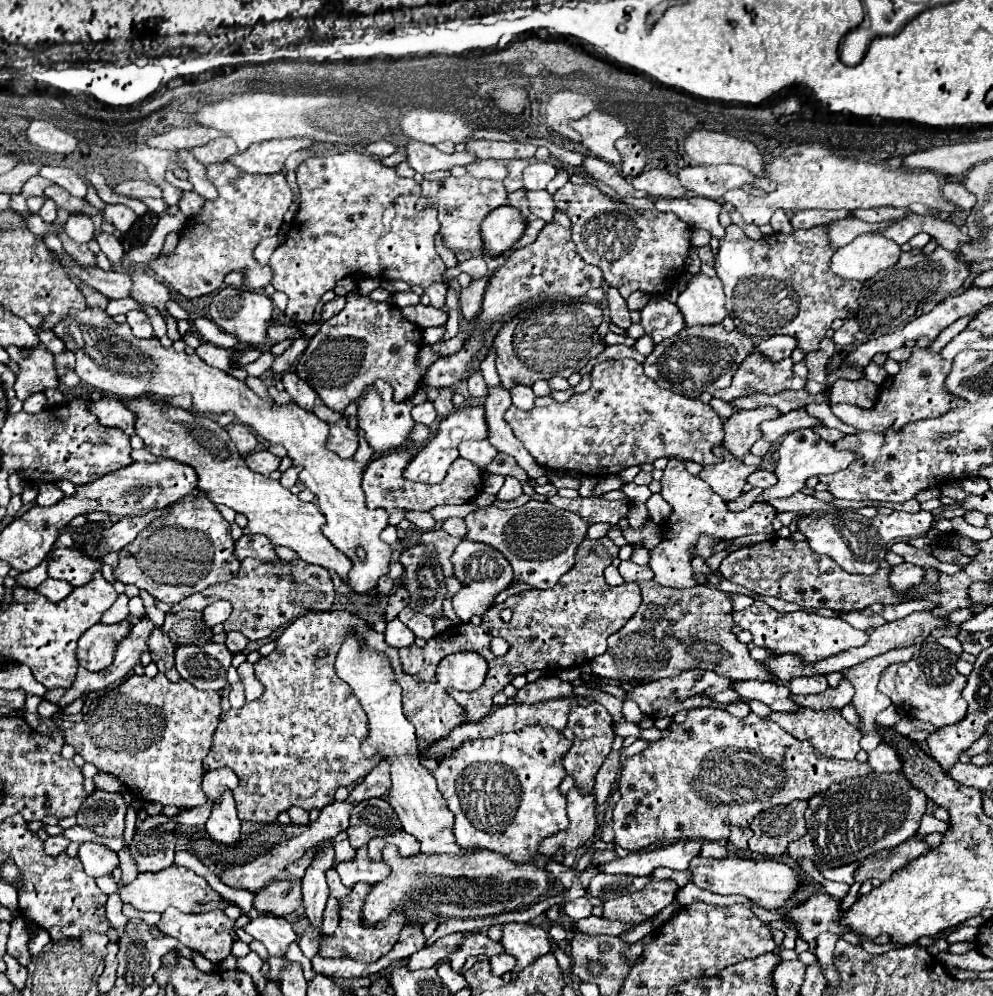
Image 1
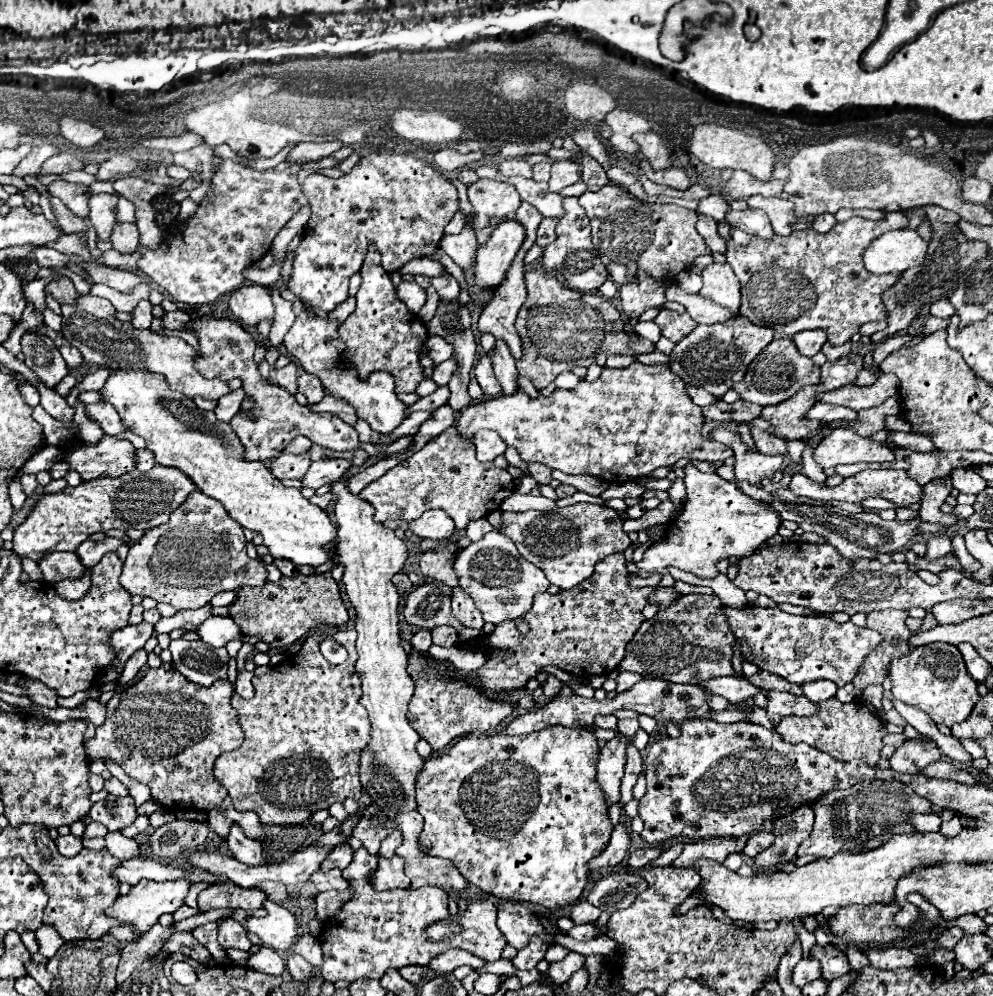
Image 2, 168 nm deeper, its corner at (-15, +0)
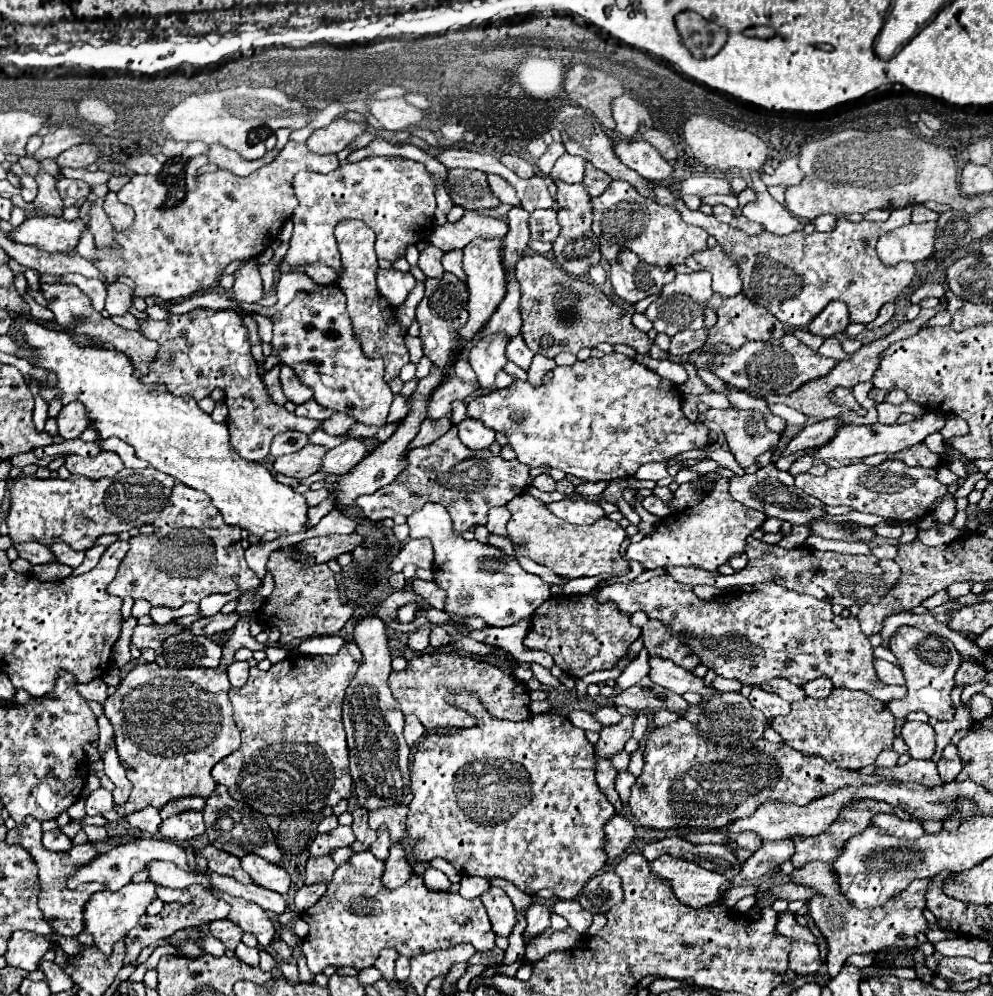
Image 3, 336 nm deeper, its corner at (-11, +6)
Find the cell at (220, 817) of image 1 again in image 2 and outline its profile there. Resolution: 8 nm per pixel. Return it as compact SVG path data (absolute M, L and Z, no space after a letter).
M232 828L228 836L228 848L232 850L234 858L248 866L260 866L266 864L266 858L262 858L262 844L256 840L248 840L240 828Z

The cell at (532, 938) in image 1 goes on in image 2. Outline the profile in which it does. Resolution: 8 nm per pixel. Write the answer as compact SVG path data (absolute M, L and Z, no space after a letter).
M502 902L498 904L498 928L506 936L508 944L514 948L524 948L530 936L544 936L552 944L552 936L544 932L538 918L522 902Z

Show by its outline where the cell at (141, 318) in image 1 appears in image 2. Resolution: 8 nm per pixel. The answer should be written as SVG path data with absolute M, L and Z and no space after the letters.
M140 300L138 306L130 312L132 320L130 324L134 328L150 328L150 322L152 322L152 304L148 300Z

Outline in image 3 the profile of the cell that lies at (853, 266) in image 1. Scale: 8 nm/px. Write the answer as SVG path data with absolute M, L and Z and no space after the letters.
M936 222L906 224L890 230L878 238L876 252L884 266L896 266L898 262L918 262L932 254L936 234Z

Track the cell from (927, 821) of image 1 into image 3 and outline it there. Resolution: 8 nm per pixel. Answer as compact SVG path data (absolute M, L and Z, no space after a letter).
M880 814L872 818L872 824L878 826L880 830L896 836L896 838L904 838L904 840L916 840L920 836L924 836L924 828L920 820L902 820L896 814Z

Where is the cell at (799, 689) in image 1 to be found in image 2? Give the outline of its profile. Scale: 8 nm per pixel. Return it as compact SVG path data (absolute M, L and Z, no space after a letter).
M818 680L818 682L812 682L812 684L802 684L802 690L804 690L804 696L810 700L810 702L820 702L820 700L828 700L836 694L836 684L832 682L826 682L826 680Z

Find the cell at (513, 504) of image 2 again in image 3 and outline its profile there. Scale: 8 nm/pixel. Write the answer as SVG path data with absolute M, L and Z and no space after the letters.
M562 500L548 504L550 512L572 524L592 524L604 516L604 510L596 502L588 500Z

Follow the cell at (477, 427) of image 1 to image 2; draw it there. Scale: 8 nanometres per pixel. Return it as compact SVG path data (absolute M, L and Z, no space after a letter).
M634 362L628 368L612 370L602 368L598 380L588 382L580 380L574 388L564 390L556 388L552 396L530 398L526 392L518 390L510 396L500 394L492 400L482 400L478 404L470 404L460 420L458 430L464 438L472 438L478 430L494 430L500 438L514 446L520 458L526 464L540 462L548 468L556 468L564 474L590 474L602 478L606 482L630 482L640 476L652 474L660 466L670 466L682 458L686 460L706 460L718 462L732 456L732 450L724 444L706 440L700 430L704 424L702 408L696 406L684 392L684 382L678 374L670 370L670 366L646 366Z

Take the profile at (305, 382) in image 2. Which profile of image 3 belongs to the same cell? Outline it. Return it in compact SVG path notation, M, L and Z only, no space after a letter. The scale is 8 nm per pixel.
M282 364L280 382L282 382L286 398L292 400L294 404L302 404L312 398L312 390L308 390L308 386L304 386L304 382L300 382L300 378L296 378L296 372L290 366Z

